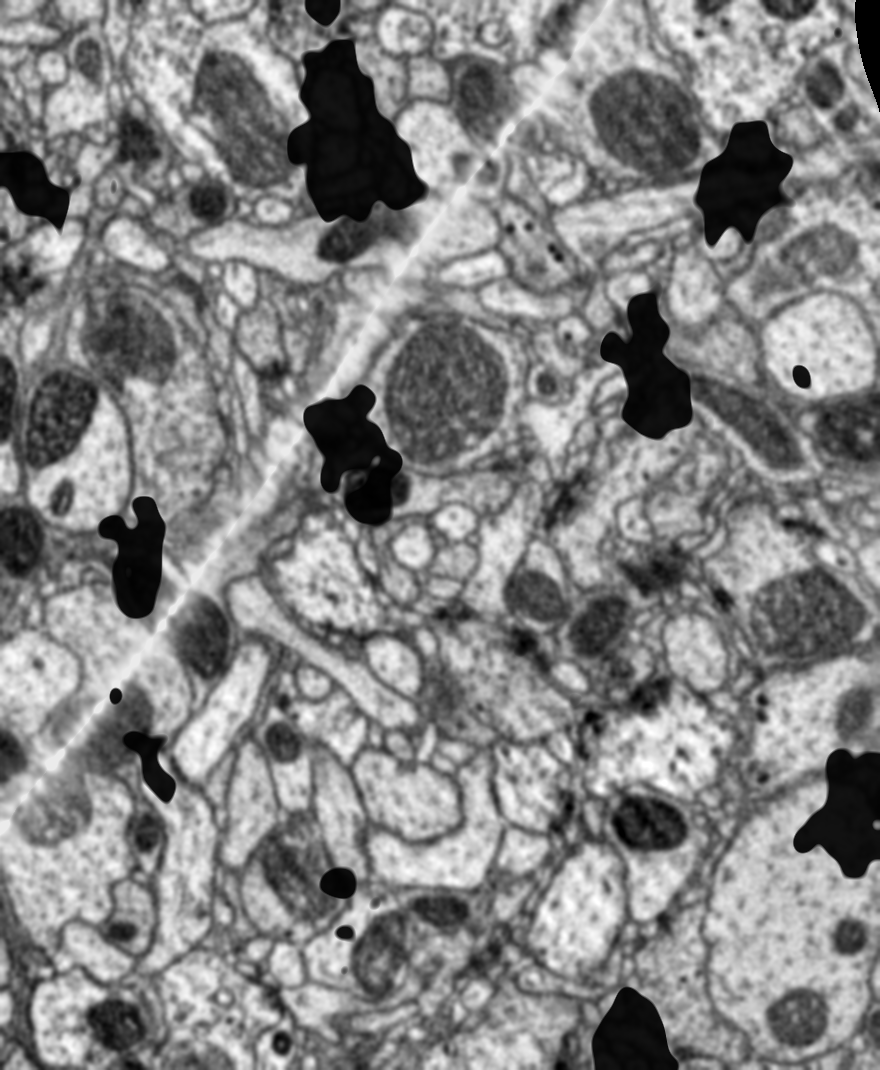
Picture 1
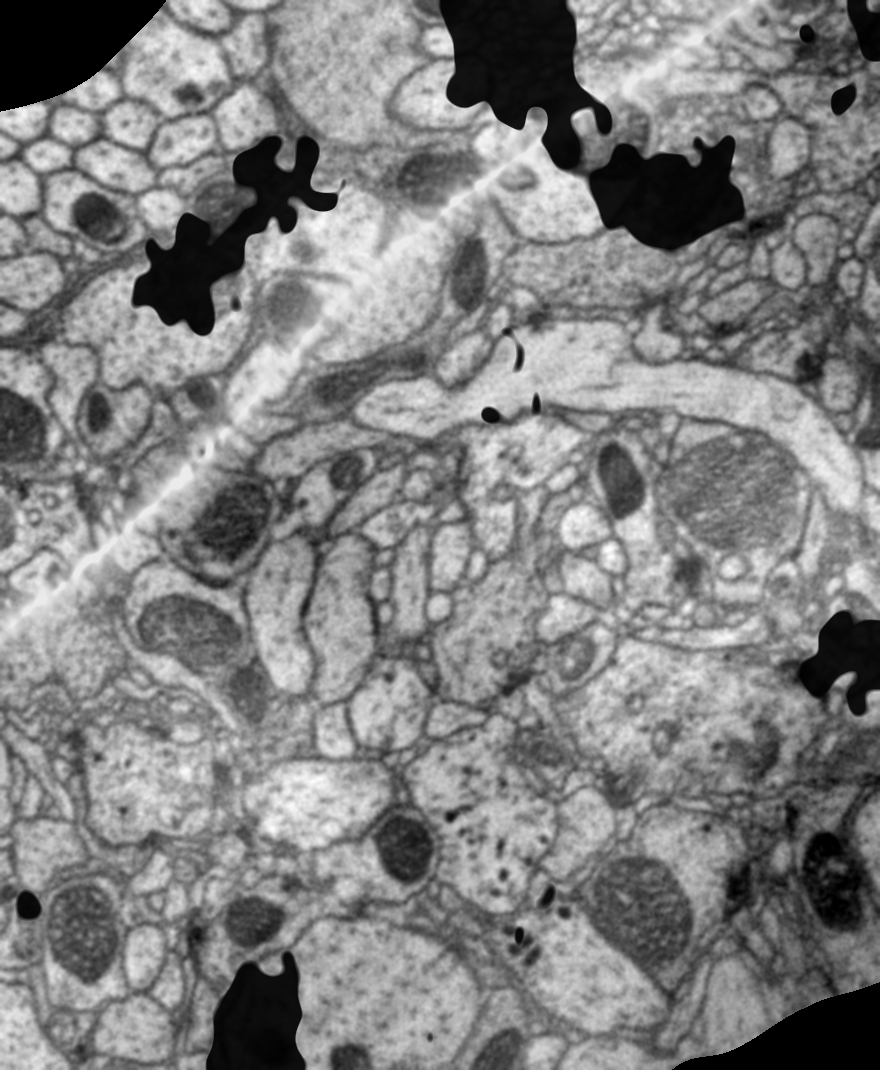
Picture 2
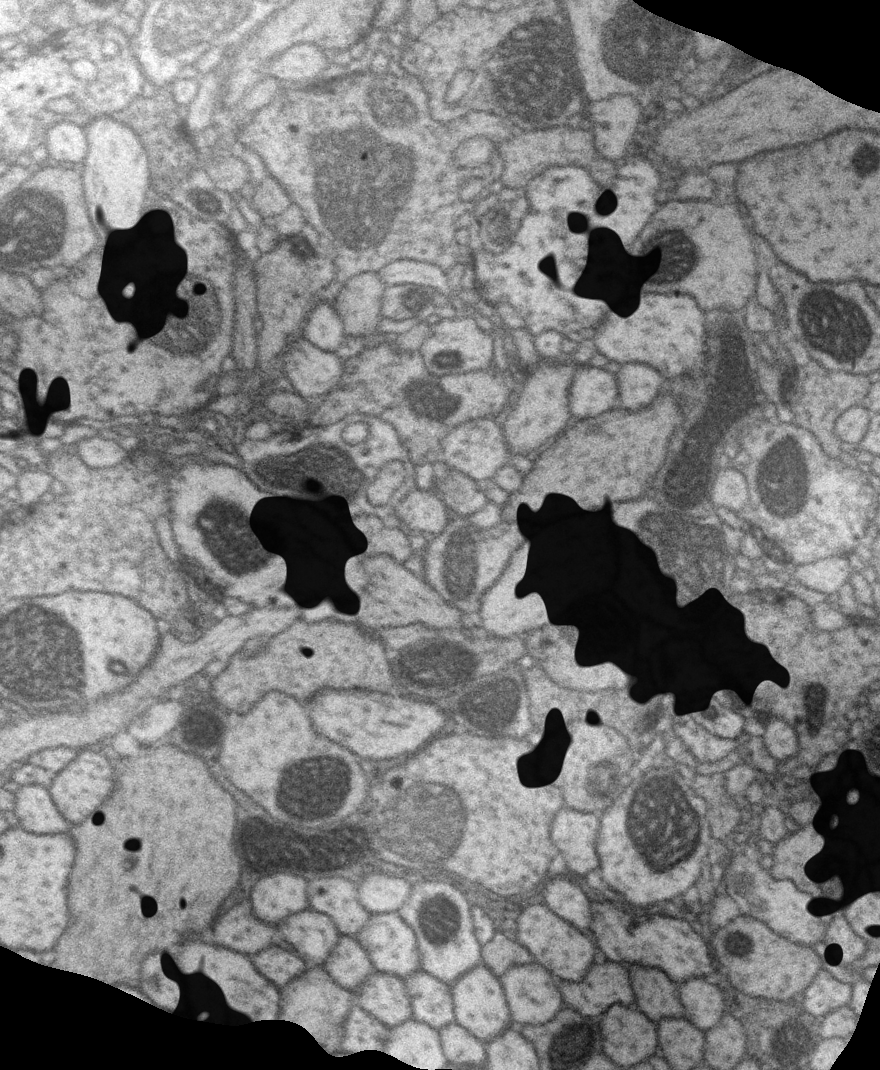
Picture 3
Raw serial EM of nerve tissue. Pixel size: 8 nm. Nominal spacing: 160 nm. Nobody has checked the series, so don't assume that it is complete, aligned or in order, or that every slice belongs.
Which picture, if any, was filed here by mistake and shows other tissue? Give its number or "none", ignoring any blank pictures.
none

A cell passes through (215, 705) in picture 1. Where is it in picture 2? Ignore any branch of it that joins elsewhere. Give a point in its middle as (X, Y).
(592, 366)

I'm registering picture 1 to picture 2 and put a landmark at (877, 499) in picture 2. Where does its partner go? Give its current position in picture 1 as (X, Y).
(500, 253)

